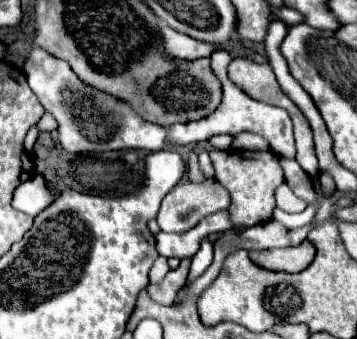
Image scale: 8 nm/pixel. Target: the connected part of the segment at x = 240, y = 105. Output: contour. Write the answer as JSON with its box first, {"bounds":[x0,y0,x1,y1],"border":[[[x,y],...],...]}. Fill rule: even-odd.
{"bounds":[169,50,295,158],"border":[[[215,50],[211,54],[211,70],[215,72],[215,76],[221,80],[221,88],[223,88],[223,102],[219,104],[219,108],[209,114],[207,118],[189,122],[189,124],[175,124],[169,128],[169,138],[175,140],[177,144],[193,144],[193,142],[201,142],[207,140],[215,134],[239,134],[239,132],[255,132],[259,136],[263,136],[269,146],[271,152],[275,152],[277,156],[283,158],[295,158],[295,142],[293,142],[293,124],[291,118],[287,114],[287,110],[277,108],[277,106],[269,106],[257,100],[251,100],[249,96],[245,96],[235,84],[229,82],[227,78],[227,64],[229,64],[231,56],[225,50]]]}

